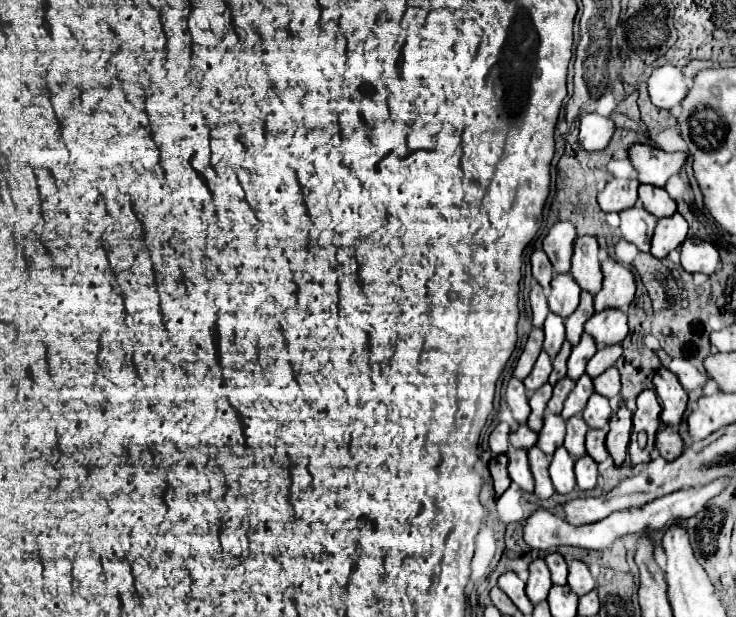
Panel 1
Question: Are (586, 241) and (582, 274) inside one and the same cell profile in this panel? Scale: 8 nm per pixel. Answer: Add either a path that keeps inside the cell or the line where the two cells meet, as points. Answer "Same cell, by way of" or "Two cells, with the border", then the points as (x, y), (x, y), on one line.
Same cell, by way of (592, 256)

